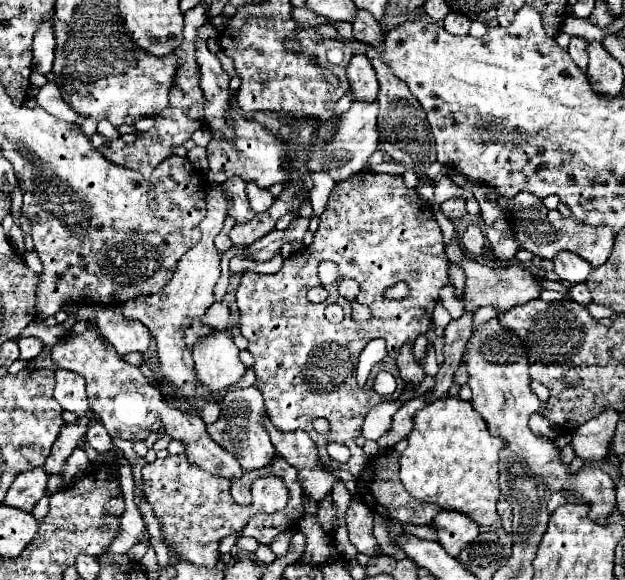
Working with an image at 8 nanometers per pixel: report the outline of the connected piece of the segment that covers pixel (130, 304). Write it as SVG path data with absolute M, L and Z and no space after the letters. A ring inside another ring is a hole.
M211 185L207 191L207 215L201 221L203 237L201 241L179 259L177 271L173 279L155 295L135 297L121 305L121 313L139 319L145 323L155 339L157 353L159 353L159 369L167 385L173 389L177 401L185 403L187 407L197 407L197 381L191 351L185 345L185 329L193 323L193 319L201 319L211 303L215 303L215 285L221 275L221 253L215 247L215 235L221 231L223 221L227 219L227 197L221 191L221 185Z

